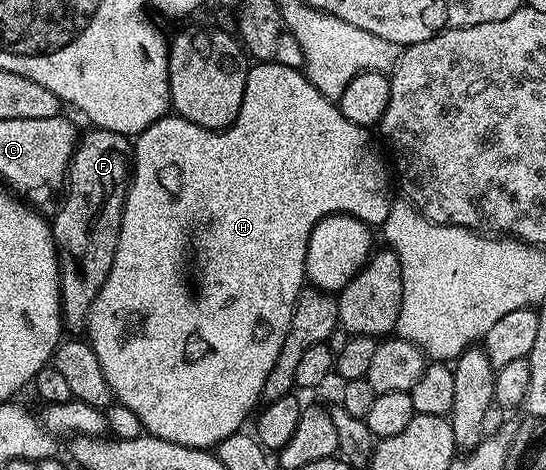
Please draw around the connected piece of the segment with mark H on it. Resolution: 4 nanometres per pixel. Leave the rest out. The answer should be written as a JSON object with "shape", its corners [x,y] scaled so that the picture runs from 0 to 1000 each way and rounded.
{"shape":[[[471,132],[452,157],[445,226],[434,255],[419,270],[403,277],[374,272],[357,260],[342,260],[328,245],[304,243],[249,291],[240,315],[240,381],[229,411],[229,445],[222,457],[211,549],[196,583],[196,600],[189,600],[163,662],[159,728],[174,745],[181,779],[189,779],[189,796],[196,796],[212,857],[245,874],[271,926],[344,953],[379,957],[451,909],[449,891],[456,874],[460,885],[473,866],[482,813],[489,813],[489,796],[496,796],[496,779],[504,779],[504,762],[511,762],[518,719],[526,719],[526,702],[533,694],[540,643],[562,604],[559,560],[570,489],[593,460],[619,455],[647,460],[678,481],[698,481],[720,434],[722,419],[712,417],[716,366],[705,360],[705,340],[690,326],[676,281],[674,270],[628,251],[623,228],[592,202],[557,151],[533,140]]]}

